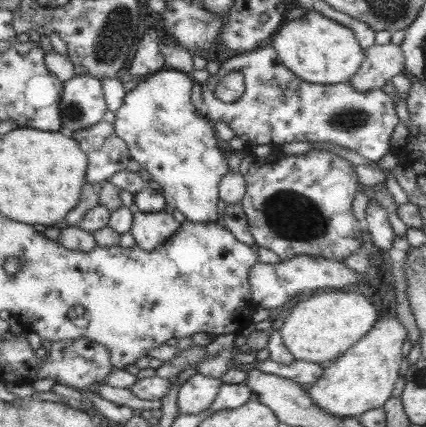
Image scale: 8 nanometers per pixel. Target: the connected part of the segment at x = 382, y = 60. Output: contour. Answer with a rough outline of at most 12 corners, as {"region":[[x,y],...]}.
{"region":[[371,45],[347,82],[381,89],[405,69],[400,46]]}

